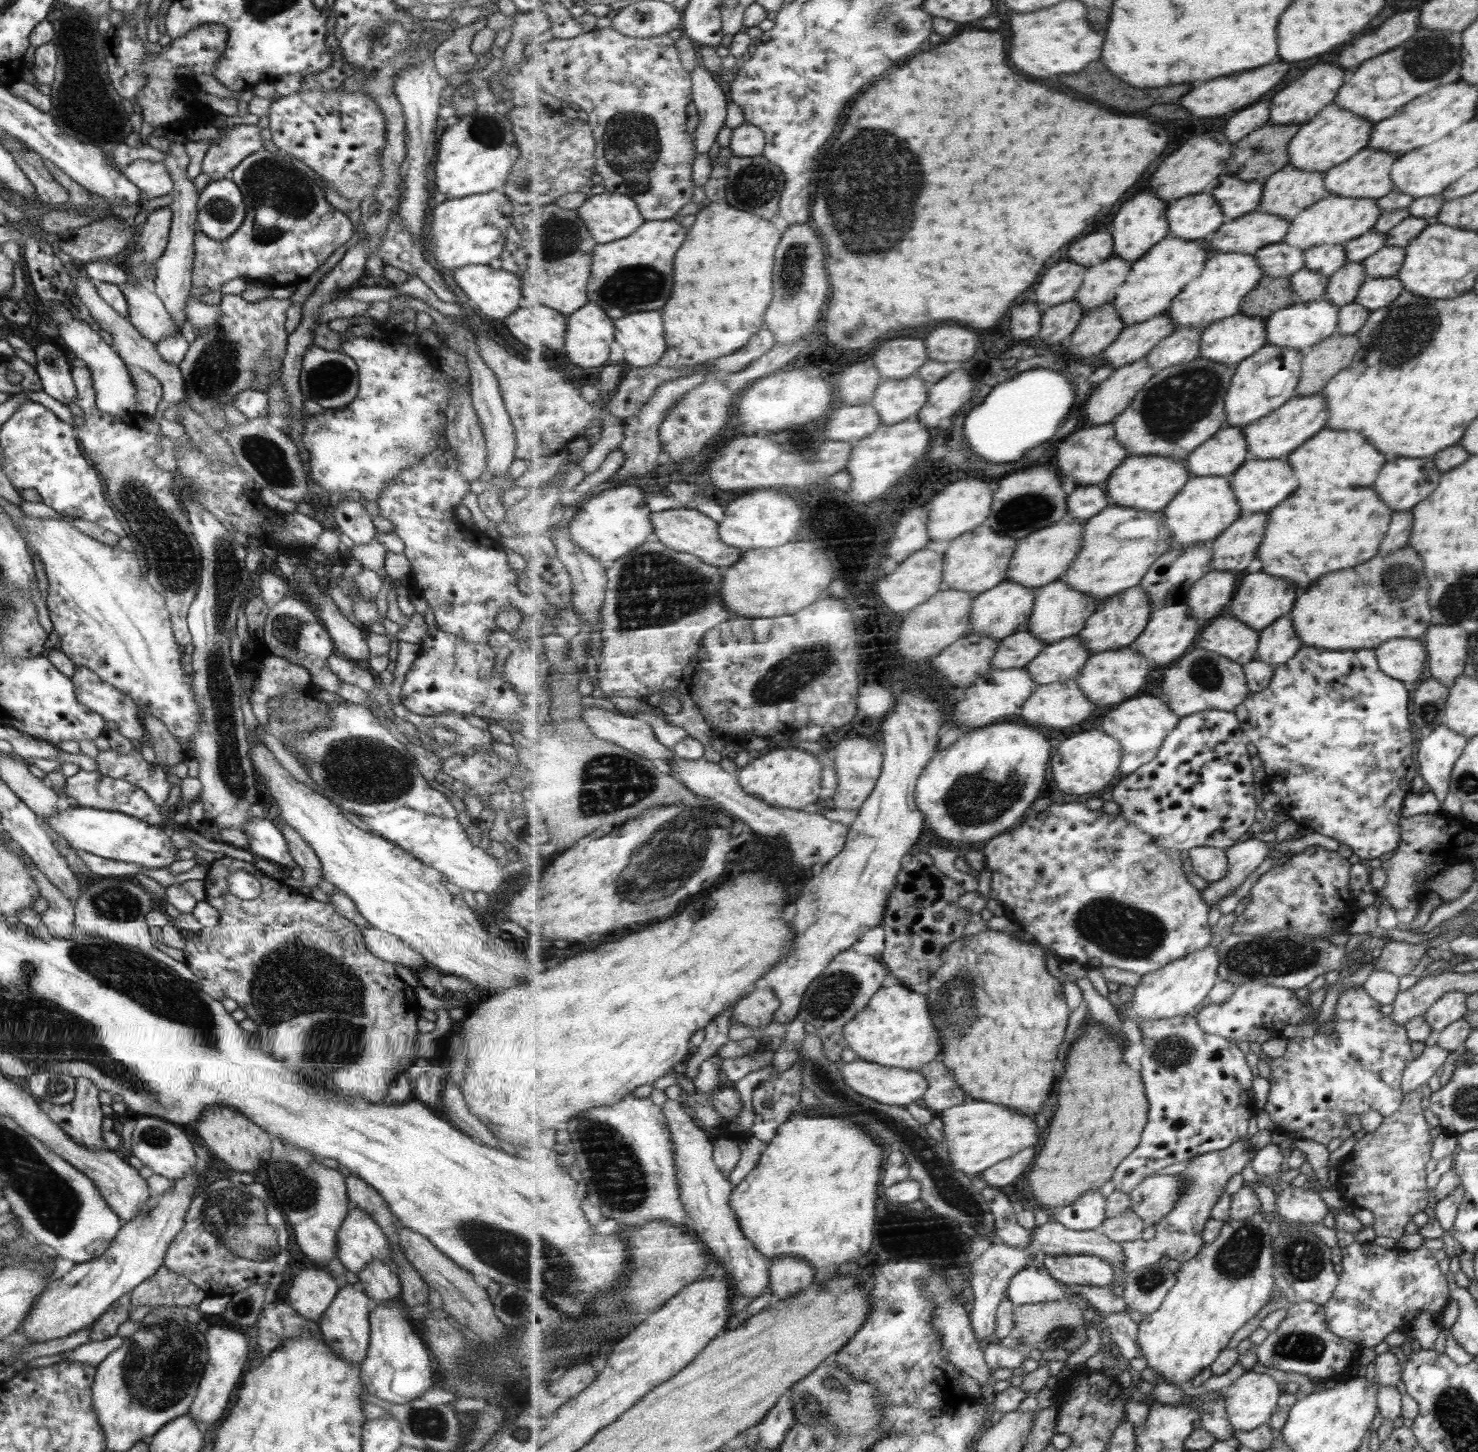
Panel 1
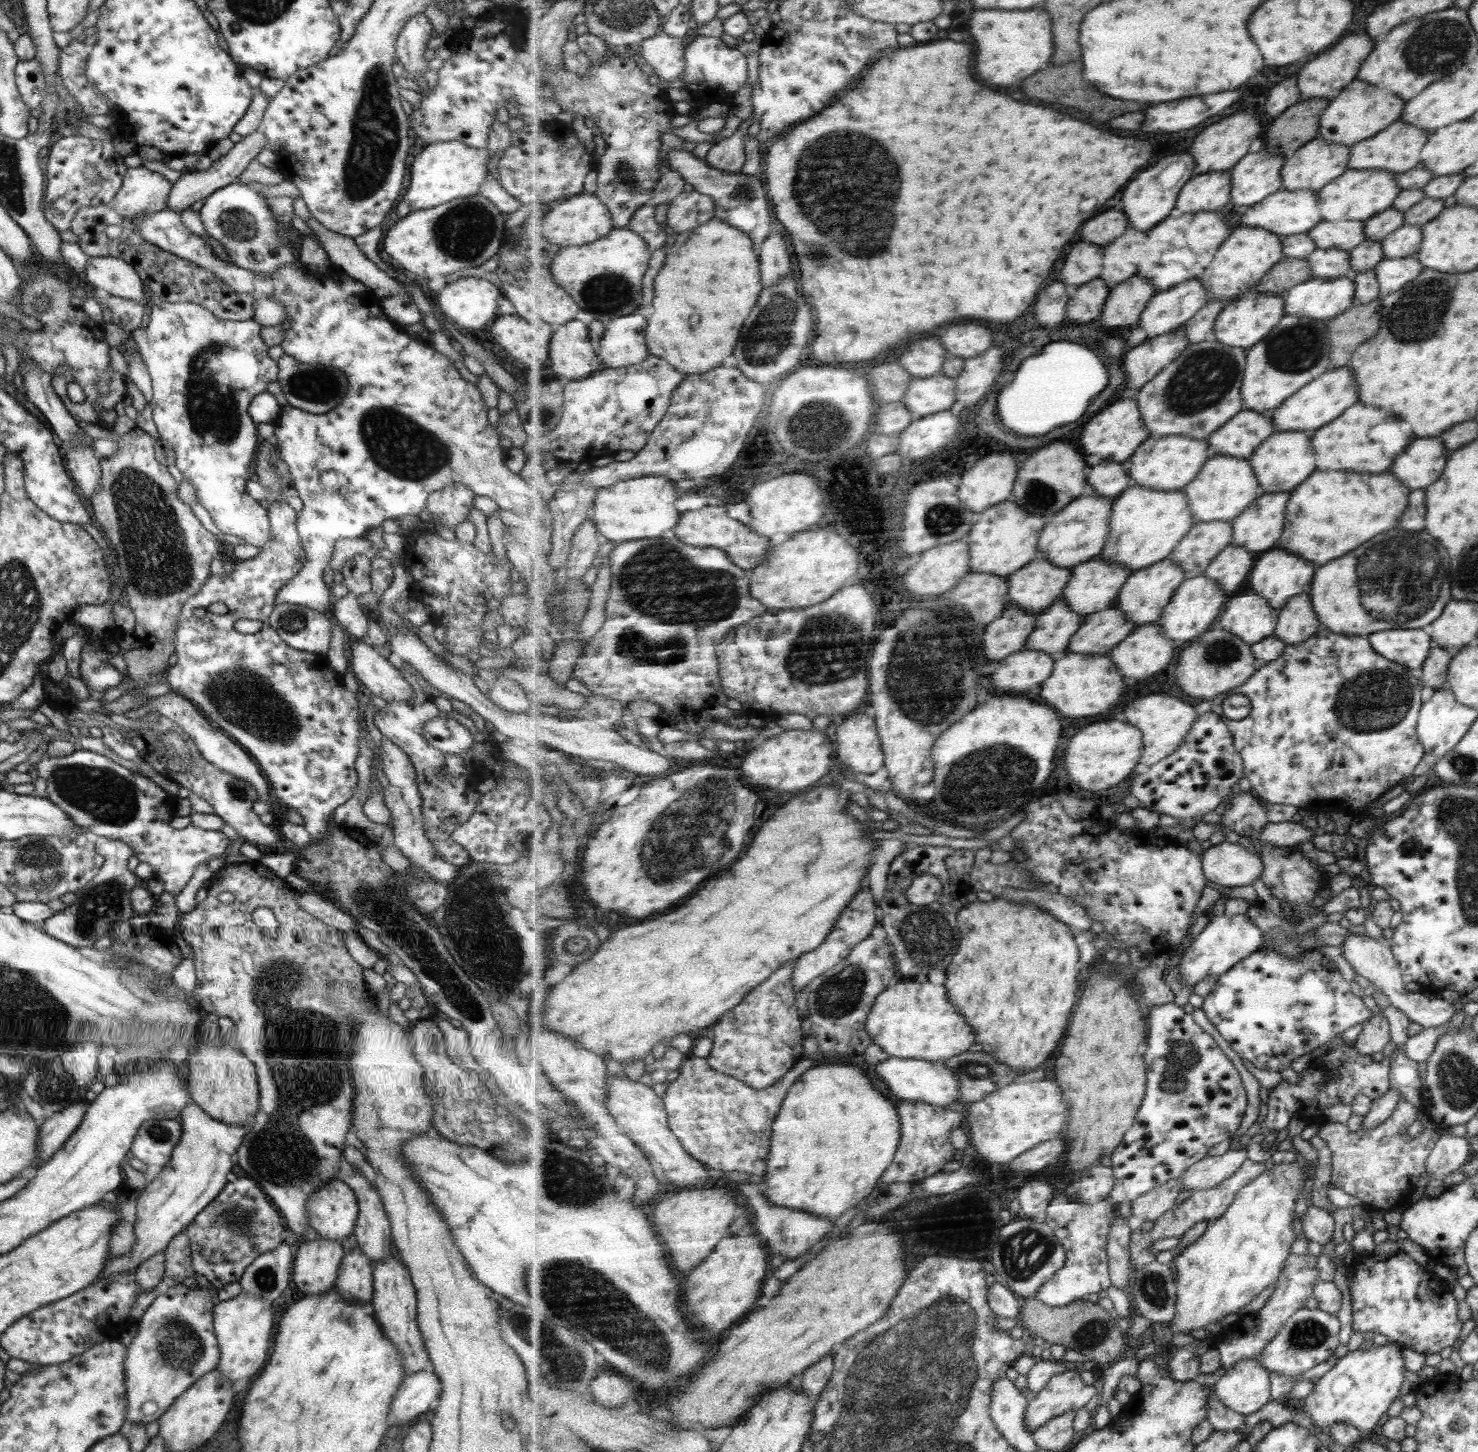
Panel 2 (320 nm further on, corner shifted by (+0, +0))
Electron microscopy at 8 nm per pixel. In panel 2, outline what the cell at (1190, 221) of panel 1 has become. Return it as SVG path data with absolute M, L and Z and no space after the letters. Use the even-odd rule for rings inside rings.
M1232 170L1200 173L1186 183L1177 202L1177 213L1220 211L1232 200Z

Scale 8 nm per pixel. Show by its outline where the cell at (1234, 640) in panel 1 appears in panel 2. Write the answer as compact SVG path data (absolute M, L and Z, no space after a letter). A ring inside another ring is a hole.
M1236 594L1230 597L1220 628L1237 634L1249 645L1277 634L1282 610L1274 610L1261 594Z

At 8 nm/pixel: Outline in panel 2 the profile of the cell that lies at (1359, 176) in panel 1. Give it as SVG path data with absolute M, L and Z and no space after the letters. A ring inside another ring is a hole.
M1399 119L1375 137L1367 138L1365 141L1352 145L1350 147L1349 168L1385 170L1396 176L1412 170L1414 167L1420 166L1420 153L1428 140L1428 134L1430 133L1424 132L1416 126L1410 126L1404 120Z

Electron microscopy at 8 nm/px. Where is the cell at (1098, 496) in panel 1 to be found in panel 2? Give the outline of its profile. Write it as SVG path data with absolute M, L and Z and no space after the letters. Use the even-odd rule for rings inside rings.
M1100 460L1093 465L1089 474L1093 492L1101 494L1110 500L1122 496L1131 486L1139 482L1127 471L1125 463L1112 460Z

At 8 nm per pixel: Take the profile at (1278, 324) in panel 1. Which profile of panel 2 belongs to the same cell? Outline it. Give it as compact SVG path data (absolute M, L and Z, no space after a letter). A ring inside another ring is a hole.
M1315 277L1285 295L1287 315L1330 320L1353 305L1355 284L1346 277Z

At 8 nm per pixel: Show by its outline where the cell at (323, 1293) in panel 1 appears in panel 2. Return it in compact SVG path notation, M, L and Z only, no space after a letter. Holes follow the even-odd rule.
M320 1236L311 1241L305 1239L293 1259L292 1280L306 1295L332 1289L339 1278L339 1266L344 1255L340 1241Z

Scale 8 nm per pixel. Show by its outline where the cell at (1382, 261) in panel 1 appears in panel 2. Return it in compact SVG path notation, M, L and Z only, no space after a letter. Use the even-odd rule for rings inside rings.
M1402 225L1381 240L1385 258L1414 256L1421 247L1423 239L1422 227L1418 225Z

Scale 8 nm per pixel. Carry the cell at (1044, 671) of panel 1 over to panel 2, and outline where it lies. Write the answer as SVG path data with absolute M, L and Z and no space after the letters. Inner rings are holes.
M1115 606L1086 617L1086 623L1076 633L1067 654L1108 655L1138 627Z

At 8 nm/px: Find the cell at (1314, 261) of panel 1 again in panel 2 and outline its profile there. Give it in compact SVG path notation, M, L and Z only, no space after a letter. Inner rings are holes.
M1361 220L1322 221L1309 233L1319 247L1348 253L1367 238L1364 229L1365 221Z

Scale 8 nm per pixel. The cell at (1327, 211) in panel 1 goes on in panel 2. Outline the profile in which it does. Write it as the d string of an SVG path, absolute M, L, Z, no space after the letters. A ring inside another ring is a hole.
M1348 168L1340 177L1330 181L1319 192L1318 198L1321 199L1322 204L1322 220L1368 220L1373 214L1392 207L1400 191L1397 176L1391 172L1378 169Z

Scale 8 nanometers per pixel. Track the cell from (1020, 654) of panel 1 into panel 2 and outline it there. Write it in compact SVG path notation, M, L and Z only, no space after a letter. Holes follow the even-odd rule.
M1062 596L1055 602L1054 606L1039 616L1037 629L1032 633L1027 648L1049 652L1053 654L1056 661L1060 660L1067 655L1070 643L1085 623L1086 616L1070 610L1069 602Z

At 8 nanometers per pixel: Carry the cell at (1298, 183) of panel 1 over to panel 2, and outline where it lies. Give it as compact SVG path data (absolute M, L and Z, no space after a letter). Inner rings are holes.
M1315 138L1286 160L1285 188L1320 192L1349 168L1350 153L1350 147Z

